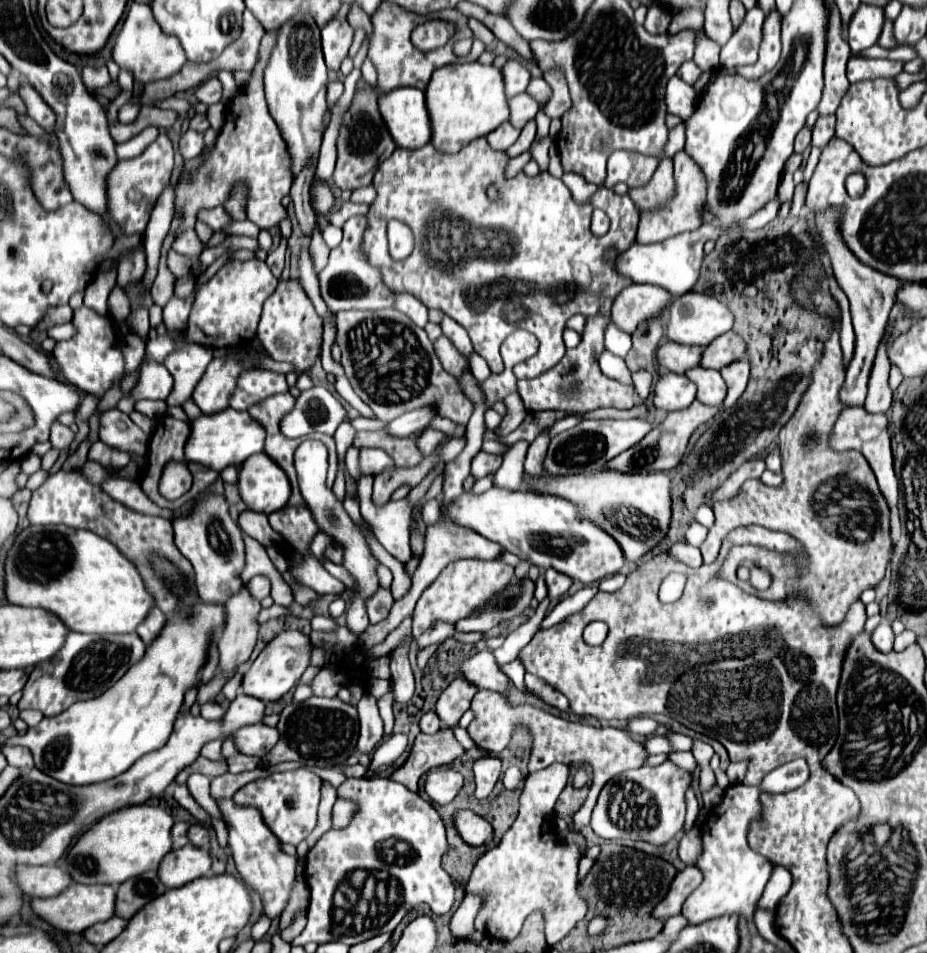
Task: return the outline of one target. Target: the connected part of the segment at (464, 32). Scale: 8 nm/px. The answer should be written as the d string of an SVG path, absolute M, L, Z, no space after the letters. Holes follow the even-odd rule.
M382 2L380 10L372 16L372 24L374 24L374 34L370 38L370 48L368 48L368 58L374 62L376 70L378 70L378 86L384 90L384 92L390 92L390 90L396 90L400 86L412 86L412 88L418 88L418 90L426 90L430 78L432 78L432 72L440 66L446 66L446 64L454 64L454 62L460 62L460 60L478 60L480 54L486 50L486 46L474 38L472 30L468 28L466 24L466 16L458 14L456 8L446 8L446 10L440 10L440 12L434 12L434 14L414 14L414 12L408 12L396 4L390 4L390 2ZM428 20L444 20L444 22L452 22L454 24L454 36L442 46L442 48L436 48L432 52L420 52L412 40L410 40L410 34L412 30L418 26L418 24L424 24ZM462 38L472 38L472 50L468 54L468 58L456 58L454 52L452 52L452 44L456 40L462 40Z

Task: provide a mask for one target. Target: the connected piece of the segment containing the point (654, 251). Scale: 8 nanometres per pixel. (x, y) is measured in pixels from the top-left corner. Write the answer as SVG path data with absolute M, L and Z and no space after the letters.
M702 224L698 230L682 232L656 244L634 244L630 250L626 250L626 254L622 254L622 258L618 258L618 270L622 270L622 274L626 274L628 278L634 278L636 284L656 284L670 290L674 296L682 296L686 292L692 292L700 278L704 242L716 240L718 236L720 230L714 224Z

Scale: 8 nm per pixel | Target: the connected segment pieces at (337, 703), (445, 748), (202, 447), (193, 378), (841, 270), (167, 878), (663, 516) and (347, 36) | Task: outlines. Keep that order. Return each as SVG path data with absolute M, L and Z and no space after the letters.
M308 698L300 704L288 704L278 722L280 740L272 748L272 760L304 762L318 768L334 768L344 764L356 750L358 740L358 710L338 698Z
M442 728L432 736L418 734L418 738L412 746L410 758L406 760L406 764L402 768L392 772L390 778L404 784L412 792L418 792L418 782L420 782L422 774L426 774L432 768L450 764L462 752L464 752L464 748L454 738L452 728Z
M226 408L218 414L202 414L198 420L192 420L190 442L186 442L186 458L192 462L202 462L220 472L230 464L240 466L252 454L264 452L264 440L266 430L258 420L254 420L248 412Z
M186 344L186 350L178 350L178 354L172 354L172 358L166 360L166 368L172 370L172 376L176 380L174 390L166 400L168 406L182 406L192 396L194 386L202 378L212 358L214 352L210 348Z
M818 214L818 232L820 232L822 244L826 246L826 252L830 254L834 278L850 300L852 324L854 324L854 332L856 332L856 350L854 350L854 358L852 358L852 362L846 370L846 380L844 380L844 386L840 390L840 402L846 408L864 406L864 400L866 400L866 394L868 394L870 372L872 372L872 366L874 366L878 344L880 344L884 328L886 328L886 320L888 320L890 310L896 302L896 292L908 282L868 268L850 250L846 250L842 238L838 238L838 226L834 226L834 214Z
M186 844L184 848L166 854L162 866L158 868L158 876L162 876L162 882L166 882L166 888L180 888L196 878L208 876L210 870L212 870L210 852L206 848Z
M598 470L592 474L578 474L578 476L552 476L552 478L542 478L538 486L532 486L532 490L546 492L546 494L556 494L562 496L586 510L594 522L598 522L602 528L610 530L618 542L622 542L622 550L626 550L628 562L638 562L644 554L648 554L652 548L656 548L668 534L670 522L672 522L672 486L670 478L664 472L654 472L654 474L614 474L610 470Z
M342 6L342 10L322 28L322 50L326 58L328 70L340 70L342 60L348 56L354 28L346 20L348 6Z

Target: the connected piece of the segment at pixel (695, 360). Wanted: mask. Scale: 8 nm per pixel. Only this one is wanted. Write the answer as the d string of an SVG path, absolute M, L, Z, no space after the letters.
M666 342L658 348L658 362L674 372L674 374L684 374L690 368L700 366L702 360L702 346L684 346L684 344L676 344L676 342Z

